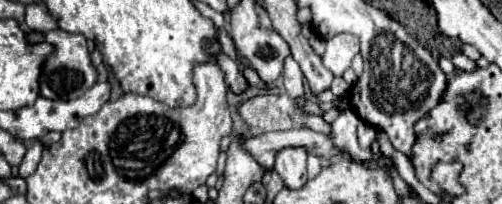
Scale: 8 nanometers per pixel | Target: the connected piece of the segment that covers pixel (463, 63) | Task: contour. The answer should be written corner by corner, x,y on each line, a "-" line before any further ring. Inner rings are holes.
456,53
456,55
452,57
452,63
454,63
456,69
460,69
460,71
474,71
474,69
476,69
474,61
468,59
464,53

